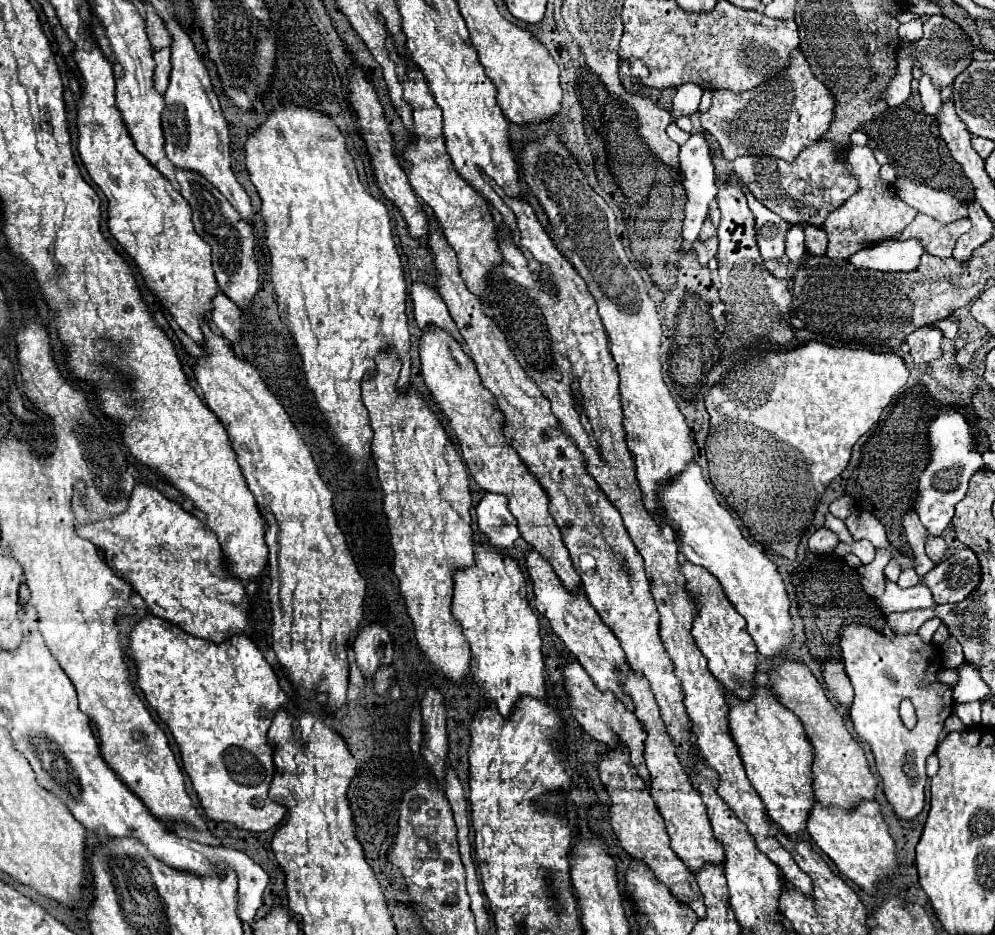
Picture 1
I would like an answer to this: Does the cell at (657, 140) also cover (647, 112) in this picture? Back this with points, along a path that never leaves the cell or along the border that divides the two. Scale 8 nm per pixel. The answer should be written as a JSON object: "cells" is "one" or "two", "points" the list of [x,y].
{"cells":"one","points":[[653,126]]}

